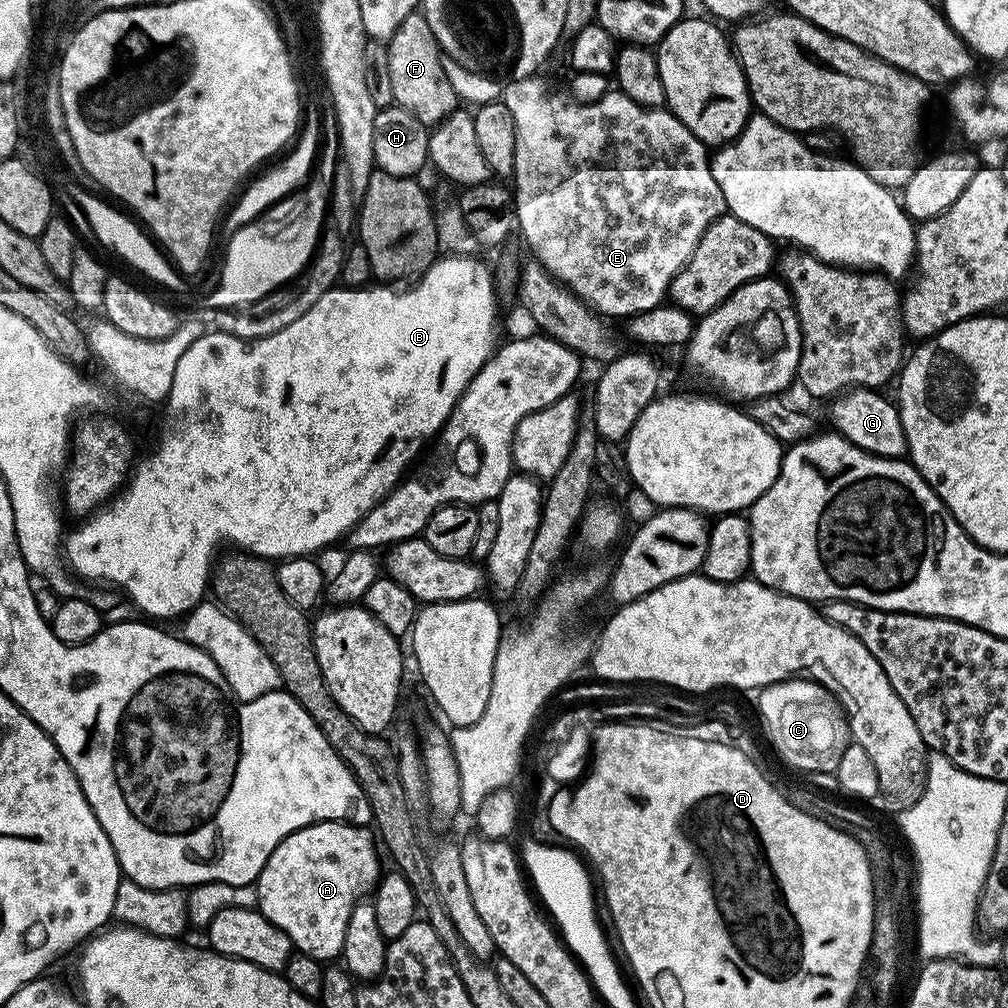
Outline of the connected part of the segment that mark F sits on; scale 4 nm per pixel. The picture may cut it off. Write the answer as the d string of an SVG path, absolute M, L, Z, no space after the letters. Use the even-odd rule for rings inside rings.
M423 11L406 14L406 18L402 18L402 26L394 30L386 43L390 54L390 86L394 89L395 107L414 114L414 118L425 126L440 124L457 111L458 97L454 94L454 86L450 86L450 78L446 78L446 70L442 70L442 49Z

